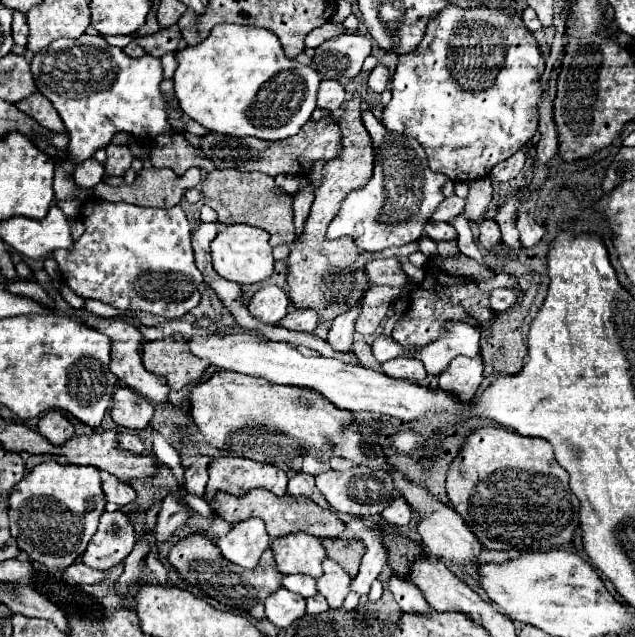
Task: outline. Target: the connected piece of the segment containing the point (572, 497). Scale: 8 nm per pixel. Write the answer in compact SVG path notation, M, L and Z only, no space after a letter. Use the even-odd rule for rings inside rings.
M480 428L452 460L446 480L448 498L480 544L488 550L548 552L572 540L578 528L578 498L568 486L568 472L556 462L552 446L540 438L526 438L504 428Z

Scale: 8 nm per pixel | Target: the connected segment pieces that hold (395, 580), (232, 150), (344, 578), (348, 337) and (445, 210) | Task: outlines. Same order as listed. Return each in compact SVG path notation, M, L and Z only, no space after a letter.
M392 576L388 582L388 588L390 588L394 600L400 604L402 612L412 612L412 614L428 612L430 606L426 602L426 598L420 594L420 590L410 580Z
M322 118L318 122L306 122L294 138L284 138L278 142L262 142L258 138L226 138L224 134L206 134L200 138L198 148L202 154L214 162L216 168L236 168L236 170L258 170L268 176L278 174L298 174L306 176L312 164L320 158L332 160L340 152L340 128L336 122Z
M326 558L322 562L322 568L324 568L324 576L320 576L316 580L316 586L318 586L318 592L328 600L328 606L330 608L340 608L344 598L348 596L350 592L350 576L344 568L340 568L334 560Z
M360 304L352 310L340 314L328 332L328 344L338 352L352 352L352 334L354 334L354 320L360 312Z
M452 194L452 196L444 198L444 202L438 206L438 216L440 216L442 220L450 220L450 218L462 214L464 206L465 199L456 196L456 194Z

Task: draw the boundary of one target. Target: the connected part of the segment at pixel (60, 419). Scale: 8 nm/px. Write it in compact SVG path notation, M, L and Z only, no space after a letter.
M50 410L38 420L38 432L54 446L60 446L74 436L74 426L66 414L58 410Z

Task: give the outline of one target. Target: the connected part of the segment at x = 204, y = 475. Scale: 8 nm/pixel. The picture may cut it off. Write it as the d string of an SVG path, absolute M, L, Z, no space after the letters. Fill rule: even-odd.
M200 456L192 462L192 466L186 468L184 484L196 496L204 496L204 488L206 488L206 482L208 482L208 464L210 464L210 460L212 460L210 456Z

